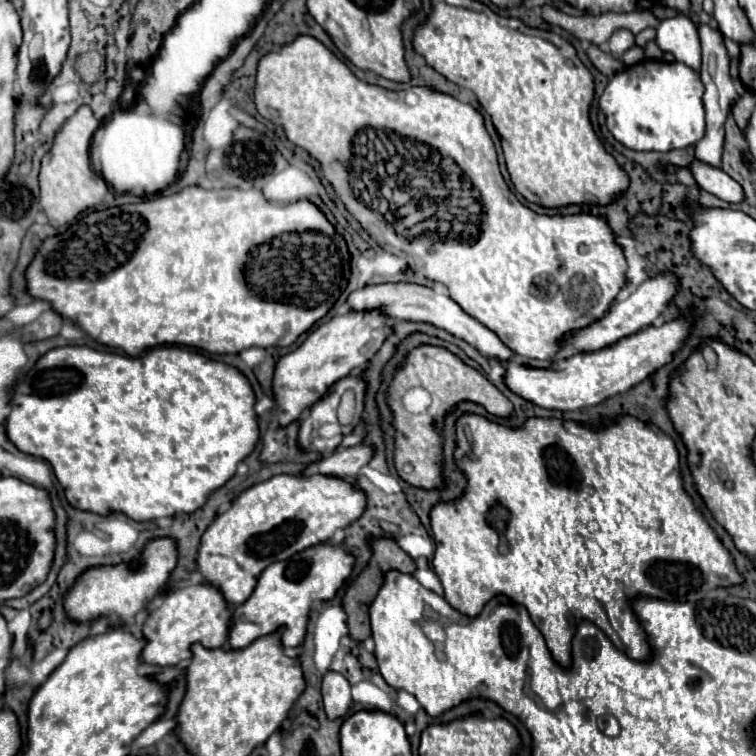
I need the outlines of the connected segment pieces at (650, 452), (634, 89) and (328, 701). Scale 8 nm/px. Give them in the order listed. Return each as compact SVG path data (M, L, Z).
M464 413L456 419L456 449L454 449L454 461L458 469L466 475L466 489L458 499L452 501L440 501L430 511L430 525L436 541L436 553L432 559L434 571L442 581L444 587L444 599L460 613L468 617L476 617L482 607L494 597L494 595L506 595L514 603L520 603L528 609L534 625L542 631L546 645L552 653L552 657L560 665L570 665L570 641L572 635L580 623L580 619L588 619L594 625L598 625L610 641L624 651L630 659L646 659L650 655L650 647L646 643L646 635L640 627L640 623L634 617L632 607L628 601L632 601L638 595L648 595L656 599L674 599L674 601L700 601L706 597L710 589L730 587L736 583L742 583L740 573L736 571L736 565L728 553L728 549L722 545L722 541L716 537L714 529L704 521L702 513L694 507L692 499L686 495L680 479L680 463L678 463L678 451L674 441L662 433L656 425L644 423L636 417L622 415L612 425L602 427L598 431L590 429L590 425L578 423L578 421L560 421L560 419L542 419L542 417L530 417L526 423L518 429L494 423L486 417Z
M644 59L632 67L624 67L622 73L616 73L608 81L608 85L600 97L600 109L606 115L608 131L624 147L634 149L634 151L670 151L670 149L688 147L692 143L698 143L704 137L702 93L704 93L704 85L702 85L698 73L692 71L690 67L686 67L678 61L662 63L662 61Z
M328 671L322 679L322 699L328 719L342 717L352 703L350 683L346 681L346 677L336 671Z

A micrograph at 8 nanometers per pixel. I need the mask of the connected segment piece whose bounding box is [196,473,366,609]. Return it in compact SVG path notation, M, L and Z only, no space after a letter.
M318 473L312 477L276 475L240 493L240 497L232 503L232 507L212 521L212 525L206 529L206 533L200 539L200 547L196 555L198 571L202 573L204 583L216 587L224 595L226 605L234 609L252 595L260 573L270 563L290 559L294 553L330 539L336 529L356 521L364 513L364 509L366 509L366 495L360 489L354 489L354 485L344 479L326 477Z

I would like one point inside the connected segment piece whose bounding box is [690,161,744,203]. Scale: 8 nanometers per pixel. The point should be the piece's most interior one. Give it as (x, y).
(715, 181)

